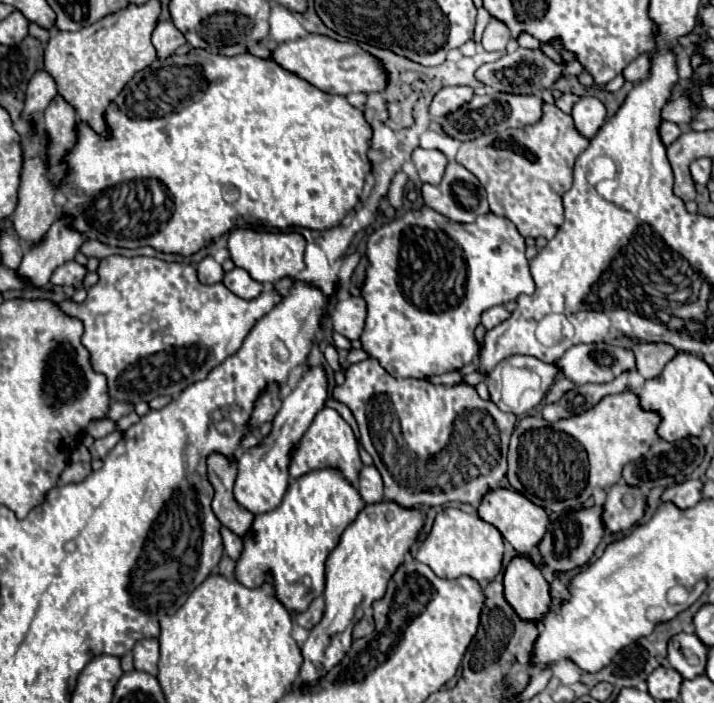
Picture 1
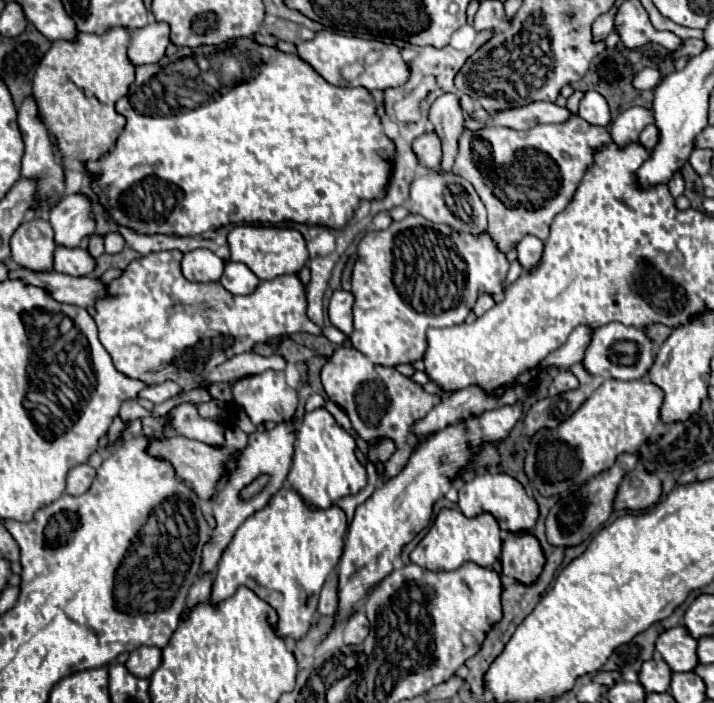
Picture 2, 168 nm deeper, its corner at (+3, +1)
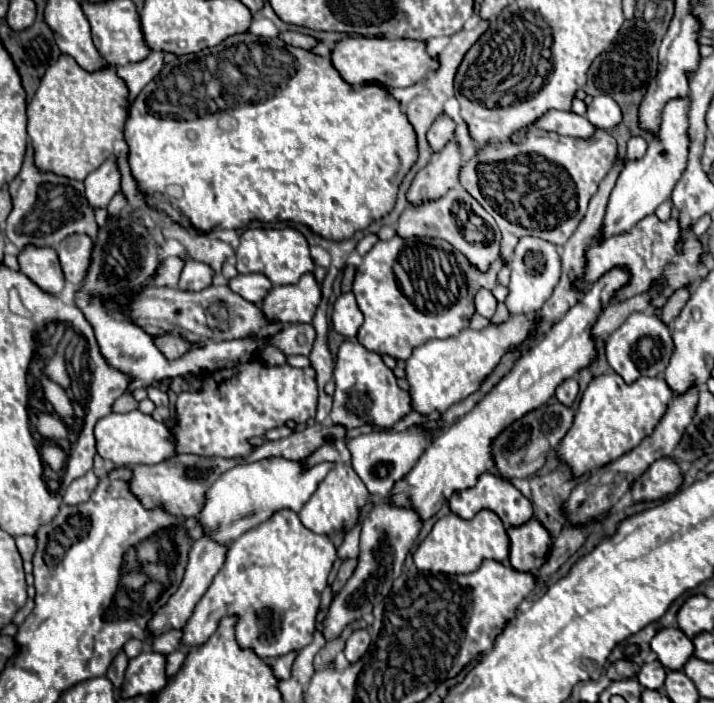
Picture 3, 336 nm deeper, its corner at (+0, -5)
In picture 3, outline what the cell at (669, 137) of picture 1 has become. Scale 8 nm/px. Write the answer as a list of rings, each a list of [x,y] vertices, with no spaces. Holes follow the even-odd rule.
[[[630,138],[628,148],[626,148],[626,160],[632,162],[632,160],[642,158],[646,154],[646,148],[648,148],[648,144],[644,138]]]

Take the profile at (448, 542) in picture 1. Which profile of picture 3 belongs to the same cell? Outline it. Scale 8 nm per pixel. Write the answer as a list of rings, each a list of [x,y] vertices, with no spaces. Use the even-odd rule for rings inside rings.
[[[480,510],[472,520],[462,520],[456,514],[440,518],[432,532],[420,542],[414,552],[414,562],[418,570],[442,572],[442,574],[468,574],[480,568],[482,560],[504,562],[508,558],[510,542],[502,520],[492,510]]]

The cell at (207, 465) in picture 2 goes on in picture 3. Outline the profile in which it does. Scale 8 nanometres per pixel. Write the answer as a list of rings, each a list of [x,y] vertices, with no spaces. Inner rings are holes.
[[[132,410],[126,414],[108,414],[100,418],[94,426],[94,438],[96,438],[96,450],[106,462],[114,462],[120,466],[132,466],[132,464],[158,464],[164,458],[170,458],[176,454],[176,440],[170,432],[170,428],[162,422],[156,422],[152,416],[142,414],[140,410]]]

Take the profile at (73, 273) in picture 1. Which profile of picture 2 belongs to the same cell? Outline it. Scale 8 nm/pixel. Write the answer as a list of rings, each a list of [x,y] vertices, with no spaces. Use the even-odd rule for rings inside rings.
[[[63,246],[55,250],[55,262],[53,262],[55,272],[69,276],[87,276],[89,272],[93,272],[93,268],[95,260],[87,254],[87,250],[63,248]]]

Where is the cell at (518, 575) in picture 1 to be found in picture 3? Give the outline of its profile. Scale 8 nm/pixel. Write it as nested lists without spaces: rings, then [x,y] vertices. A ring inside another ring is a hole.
[[[530,518],[528,522],[520,526],[508,528],[510,536],[510,564],[520,572],[536,572],[552,546],[552,536],[536,518]]]

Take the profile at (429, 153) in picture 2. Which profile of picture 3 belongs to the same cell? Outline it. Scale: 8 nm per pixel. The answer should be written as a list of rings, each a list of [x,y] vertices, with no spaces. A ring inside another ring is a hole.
[[[440,114],[434,124],[430,126],[428,130],[428,142],[430,142],[430,148],[434,152],[440,152],[450,140],[454,140],[454,130],[456,130],[456,122],[446,116],[446,114]]]

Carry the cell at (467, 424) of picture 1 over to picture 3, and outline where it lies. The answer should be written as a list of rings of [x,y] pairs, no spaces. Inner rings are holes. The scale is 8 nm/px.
[[[346,340],[340,346],[336,358],[334,382],[336,392],[334,392],[334,406],[330,412],[334,424],[342,424],[346,428],[358,428],[362,424],[376,424],[380,428],[390,428],[394,422],[398,422],[412,410],[410,394],[398,388],[392,370],[382,362],[378,354],[364,350],[360,342]]]

